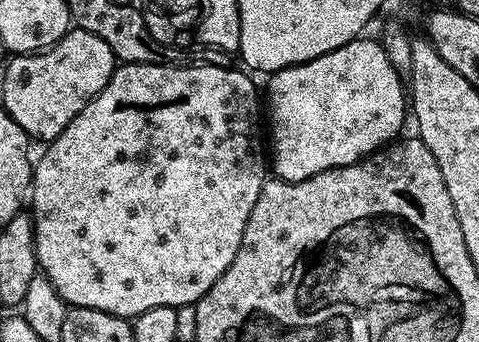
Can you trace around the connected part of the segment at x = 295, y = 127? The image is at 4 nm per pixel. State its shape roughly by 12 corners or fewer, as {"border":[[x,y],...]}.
{"border":[[368,36],[268,75],[284,182],[360,162],[407,122]]}

